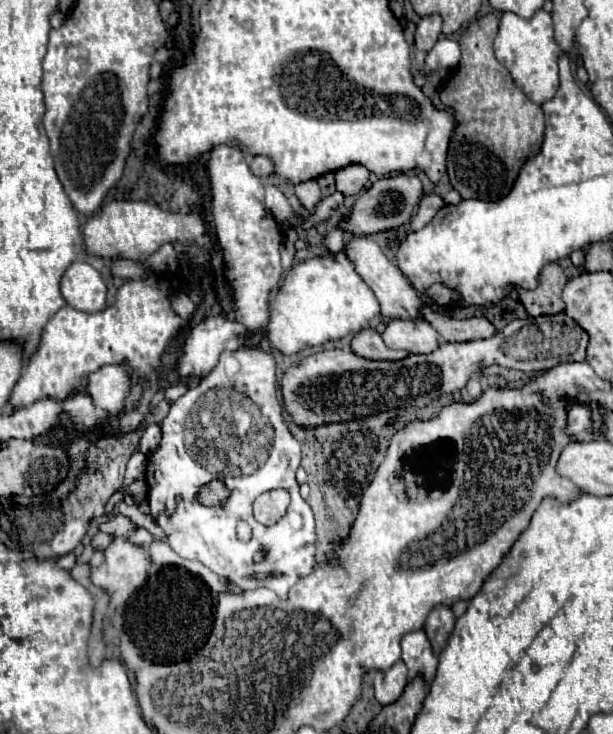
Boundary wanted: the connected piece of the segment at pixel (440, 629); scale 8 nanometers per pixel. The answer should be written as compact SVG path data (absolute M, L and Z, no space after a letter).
M434 606L426 618L426 624L424 624L424 630L432 642L432 648L438 650L438 654L442 652L442 648L446 646L448 642L448 636L452 634L454 630L454 624L456 624L456 616L452 612L450 606Z

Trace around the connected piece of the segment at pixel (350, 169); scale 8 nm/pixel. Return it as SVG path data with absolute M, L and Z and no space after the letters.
M360 164L346 166L346 168L342 168L342 170L338 170L334 174L334 178L336 178L336 190L344 192L346 196L358 194L364 188L364 184L366 184L368 174L370 172L364 166L360 166Z

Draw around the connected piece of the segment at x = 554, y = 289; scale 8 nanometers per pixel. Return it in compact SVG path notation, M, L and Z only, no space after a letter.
M548 264L540 274L540 284L536 290L518 290L526 312L534 318L564 312L562 288L566 282L568 278L564 270L558 264Z

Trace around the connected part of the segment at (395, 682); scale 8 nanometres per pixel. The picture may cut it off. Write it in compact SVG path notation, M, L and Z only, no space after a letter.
M398 660L394 666L390 666L386 670L374 670L372 684L376 690L376 700L382 706L396 702L400 698L400 694L404 692L404 686L408 684L406 664L402 660Z

